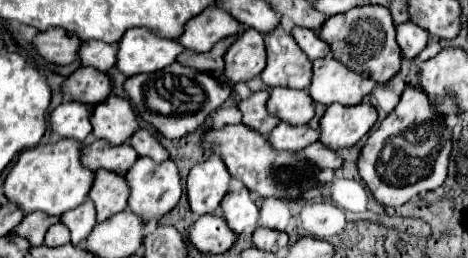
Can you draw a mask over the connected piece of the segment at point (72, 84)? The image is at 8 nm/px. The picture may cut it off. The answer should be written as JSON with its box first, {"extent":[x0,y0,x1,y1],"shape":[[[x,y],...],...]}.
{"extent":[62,68,112,106],"shape":[[[78,68],[62,82],[62,94],[68,96],[74,102],[96,106],[98,102],[104,102],[112,92],[110,78],[104,72],[98,72],[94,68]]]}

